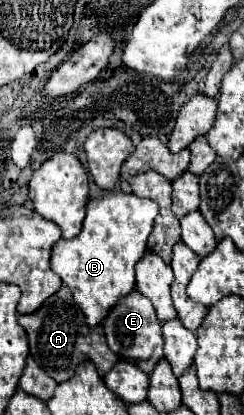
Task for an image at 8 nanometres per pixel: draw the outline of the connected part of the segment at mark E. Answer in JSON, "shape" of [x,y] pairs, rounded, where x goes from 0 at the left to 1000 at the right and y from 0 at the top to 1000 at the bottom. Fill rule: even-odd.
{"shape":[[[561,694],[529,704],[512,718],[488,718],[488,728],[447,747],[430,776],[422,776],[430,814],[455,843],[520,872],[561,877],[594,901],[619,901],[635,877],[668,863],[668,814],[660,814],[660,776],[635,757],[635,742],[619,737],[611,718],[594,718]]]}

